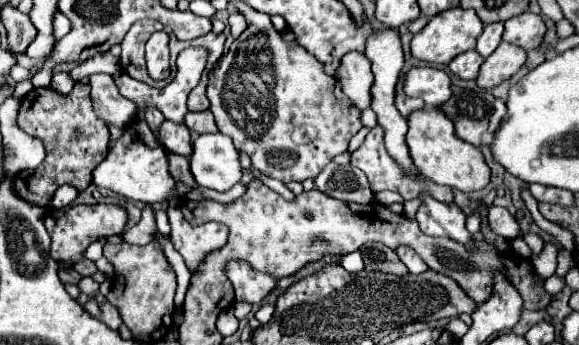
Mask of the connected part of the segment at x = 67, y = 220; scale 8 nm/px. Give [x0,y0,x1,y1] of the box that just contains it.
[46,204,126,262]

